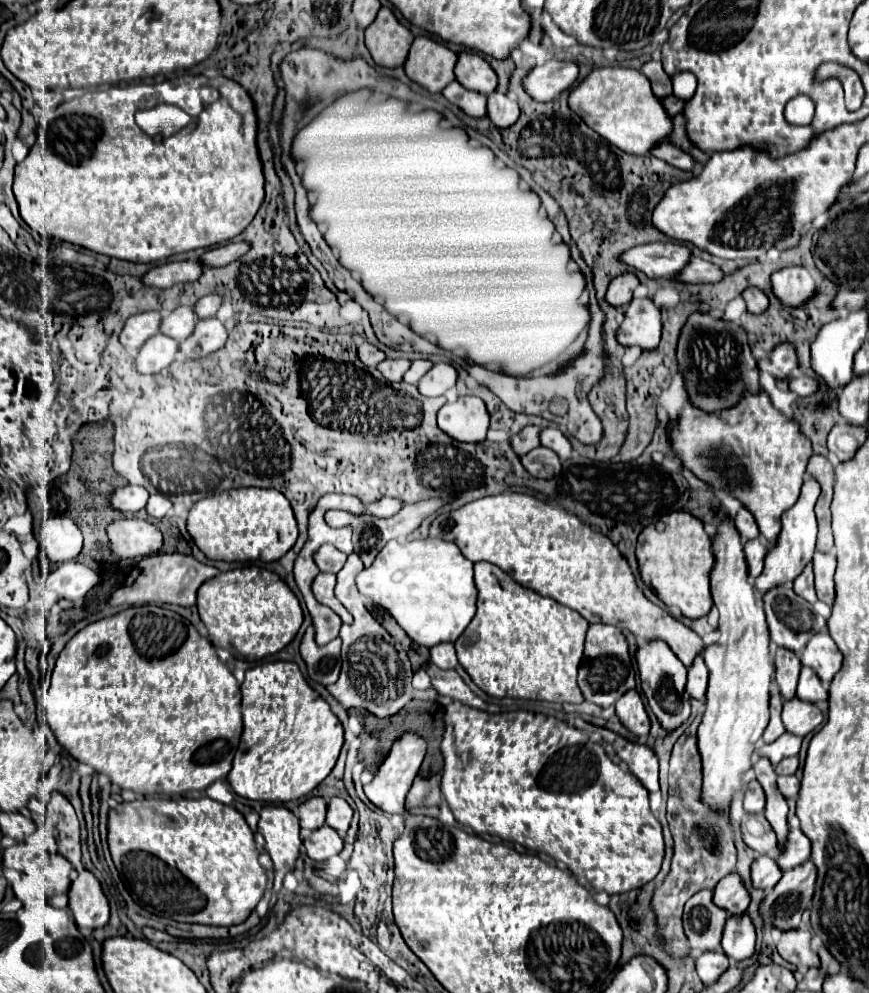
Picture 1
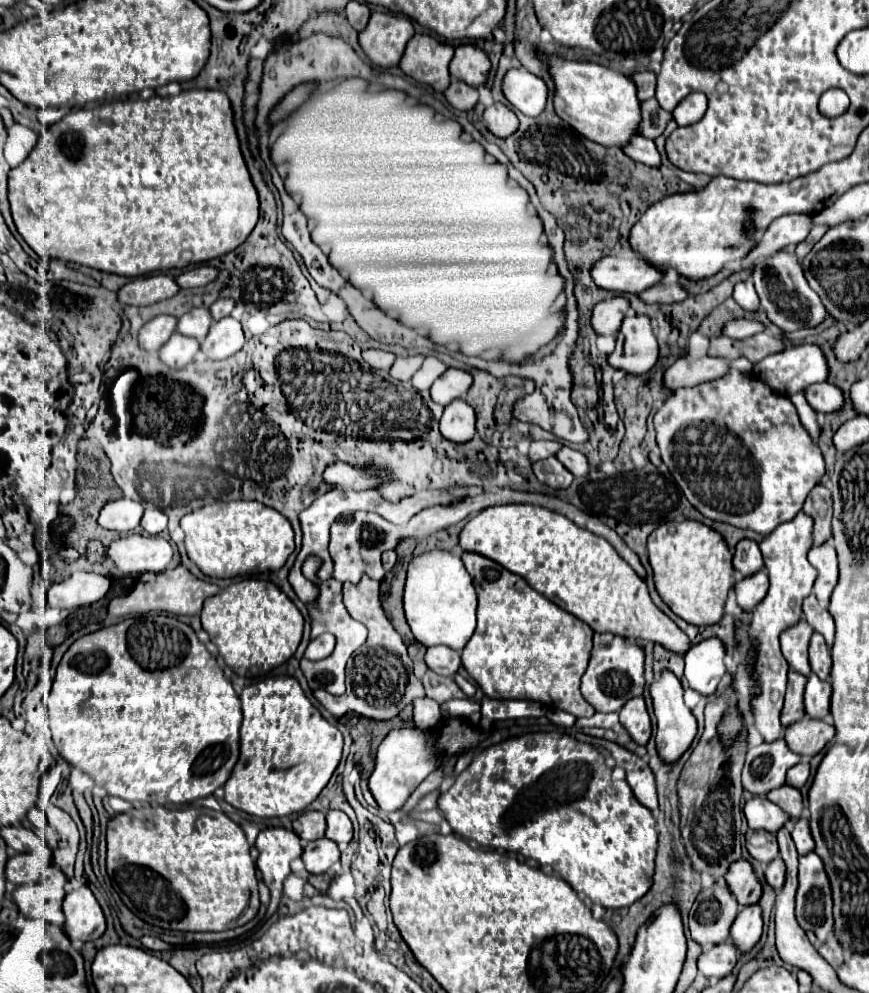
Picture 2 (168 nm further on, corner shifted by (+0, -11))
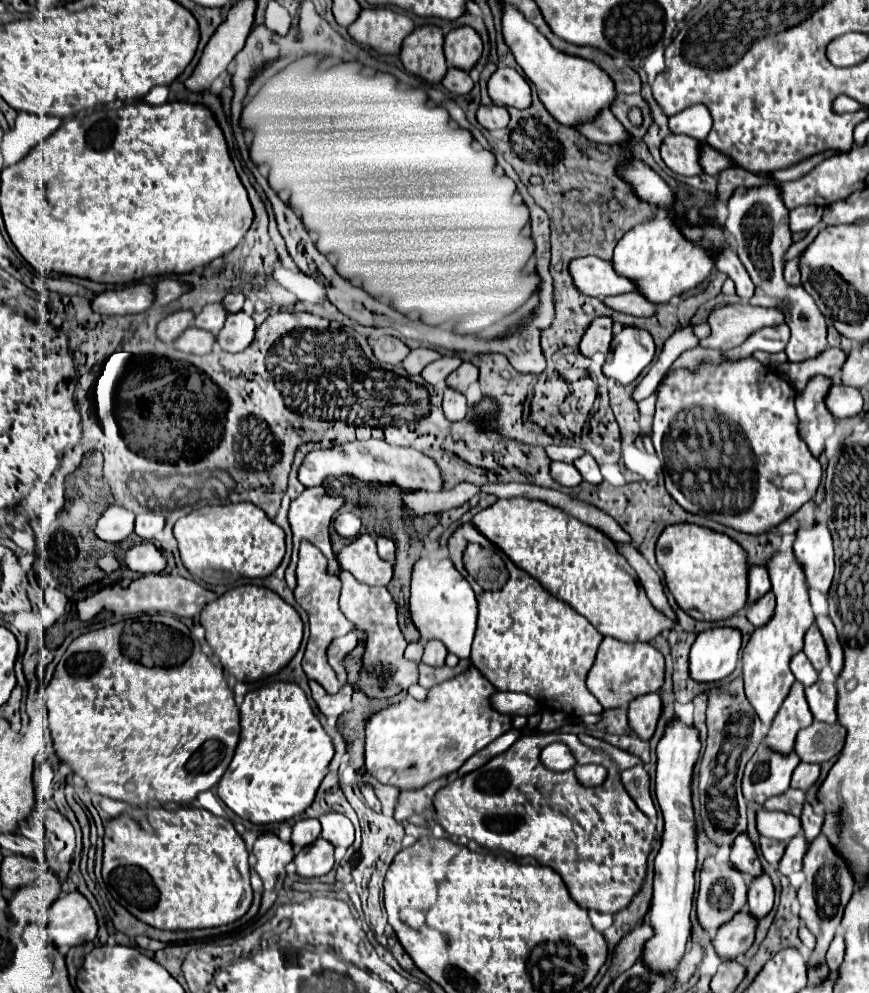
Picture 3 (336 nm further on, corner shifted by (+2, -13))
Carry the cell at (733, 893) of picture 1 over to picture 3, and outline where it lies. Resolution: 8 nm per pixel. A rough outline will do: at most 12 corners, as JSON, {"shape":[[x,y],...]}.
{"shape":[[746,834],[734,840],[730,864],[738,872],[762,874],[756,848]]}

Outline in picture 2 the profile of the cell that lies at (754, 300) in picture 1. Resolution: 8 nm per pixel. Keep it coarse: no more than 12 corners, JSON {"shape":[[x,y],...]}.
{"shape":[[742,280],[734,286],[734,300],[746,308],[760,306],[754,282]]}

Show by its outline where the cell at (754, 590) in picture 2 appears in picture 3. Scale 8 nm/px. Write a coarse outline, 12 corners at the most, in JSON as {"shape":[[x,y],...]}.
{"shape":[[774,594],[748,602],[746,618],[762,626],[774,612]]}

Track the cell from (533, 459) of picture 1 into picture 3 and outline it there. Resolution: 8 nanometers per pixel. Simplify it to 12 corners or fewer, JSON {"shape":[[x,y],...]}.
{"shape":[[552,462],[550,474],[562,486],[578,486],[582,476],[572,464]]}

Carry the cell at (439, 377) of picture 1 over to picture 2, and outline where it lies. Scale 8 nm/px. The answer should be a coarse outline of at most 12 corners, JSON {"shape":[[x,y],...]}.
{"shape":[[448,368],[432,386],[432,400],[446,406],[464,398],[472,374]]}

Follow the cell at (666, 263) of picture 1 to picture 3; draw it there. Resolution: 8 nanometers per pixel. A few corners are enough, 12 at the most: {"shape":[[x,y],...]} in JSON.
{"shape":[[596,256],[570,262],[576,288],[586,296],[636,292],[612,262]]}

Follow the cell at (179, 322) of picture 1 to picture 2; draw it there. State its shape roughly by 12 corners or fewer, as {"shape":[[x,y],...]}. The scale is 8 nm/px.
{"shape":[[192,308],[178,320],[178,332],[202,342],[212,326],[208,308]]}

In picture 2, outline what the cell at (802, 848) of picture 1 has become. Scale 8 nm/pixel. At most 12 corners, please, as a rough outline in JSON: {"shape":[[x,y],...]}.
{"shape":[[808,818],[792,826],[792,838],[798,854],[814,850],[814,838]]}

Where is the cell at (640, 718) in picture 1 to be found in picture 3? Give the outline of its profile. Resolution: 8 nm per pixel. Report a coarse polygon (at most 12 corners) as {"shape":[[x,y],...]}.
{"shape":[[656,692],[630,702],[628,724],[640,740],[652,738],[660,696]]}

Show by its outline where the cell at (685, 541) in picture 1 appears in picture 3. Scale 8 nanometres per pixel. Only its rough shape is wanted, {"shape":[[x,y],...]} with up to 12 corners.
{"shape":[[670,524],[656,560],[694,620],[746,604],[748,562],[730,536]]}

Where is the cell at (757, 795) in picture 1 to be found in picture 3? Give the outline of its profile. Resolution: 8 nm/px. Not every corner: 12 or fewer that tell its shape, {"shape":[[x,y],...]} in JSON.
{"shape":[[756,812],[762,836],[788,842],[802,830],[786,812]]}

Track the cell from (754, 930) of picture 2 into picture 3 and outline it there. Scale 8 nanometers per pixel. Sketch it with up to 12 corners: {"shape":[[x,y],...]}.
{"shape":[[766,874],[750,880],[748,908],[764,918],[774,904]]}

